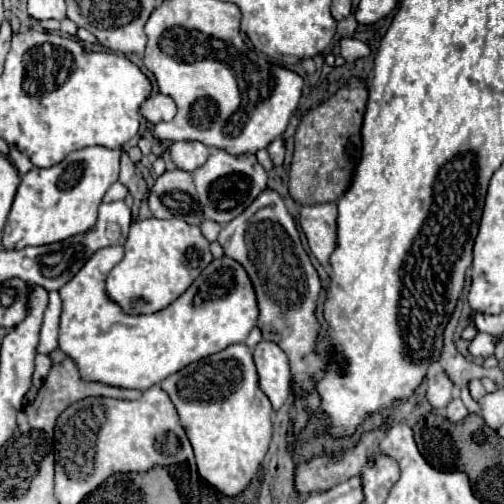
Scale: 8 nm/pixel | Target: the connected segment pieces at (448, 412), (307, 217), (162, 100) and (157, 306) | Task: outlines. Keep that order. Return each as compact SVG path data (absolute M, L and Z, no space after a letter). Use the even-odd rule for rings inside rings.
M452 399L450 405L444 409L444 417L446 417L448 421L452 421L452 423L462 421L466 415L468 415L468 409L464 407L464 403L462 403L460 399Z
M336 203L310 205L300 211L300 225L306 233L310 251L324 267L328 267L328 259L336 249L336 215Z
M162 93L150 95L142 105L140 105L140 113L144 119L148 119L150 123L160 123L160 121L170 121L176 115L176 103Z
M144 219L130 227L124 259L110 271L106 279L108 295L130 315L156 313L176 301L212 261L210 243L198 227L182 219Z

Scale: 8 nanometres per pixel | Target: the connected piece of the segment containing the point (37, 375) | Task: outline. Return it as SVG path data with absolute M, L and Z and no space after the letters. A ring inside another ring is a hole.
M36 355L36 371L34 371L34 381L32 381L32 389L28 391L28 395L26 395L26 399L28 401L32 401L34 397L36 397L36 391L40 389L40 385L44 383L44 377L48 375L48 371L50 371L50 367L52 367L52 361L46 357L46 355Z

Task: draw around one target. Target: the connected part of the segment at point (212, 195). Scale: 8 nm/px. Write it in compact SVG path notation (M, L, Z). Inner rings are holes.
M212 149L208 161L200 169L196 169L192 177L204 219L216 221L220 225L236 219L236 215L240 215L266 189L268 181L268 173L262 169L256 155L234 157L222 149Z

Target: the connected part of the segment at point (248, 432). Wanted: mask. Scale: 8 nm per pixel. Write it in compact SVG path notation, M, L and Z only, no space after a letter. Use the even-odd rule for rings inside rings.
M230 345L224 351L214 353L196 363L190 363L182 371L166 377L160 383L160 387L168 393L180 415L180 423L194 447L200 477L226 497L240 495L260 469L260 463L268 453L272 437L272 421L270 421L272 405L258 387L258 375L252 361L252 351L246 345Z

